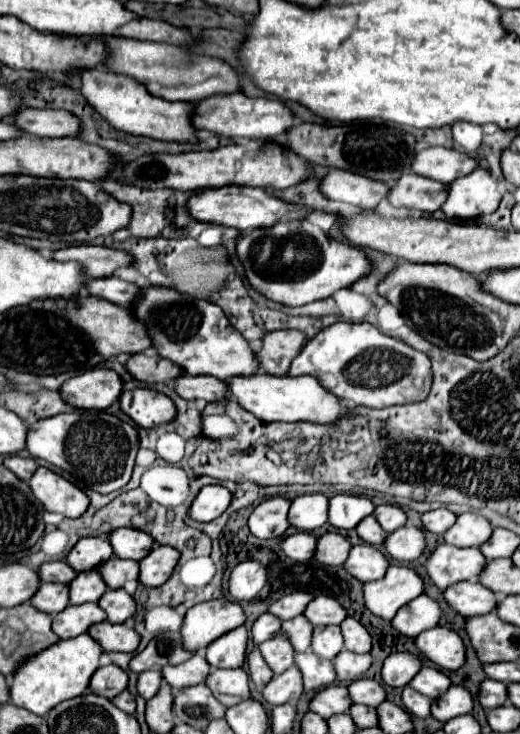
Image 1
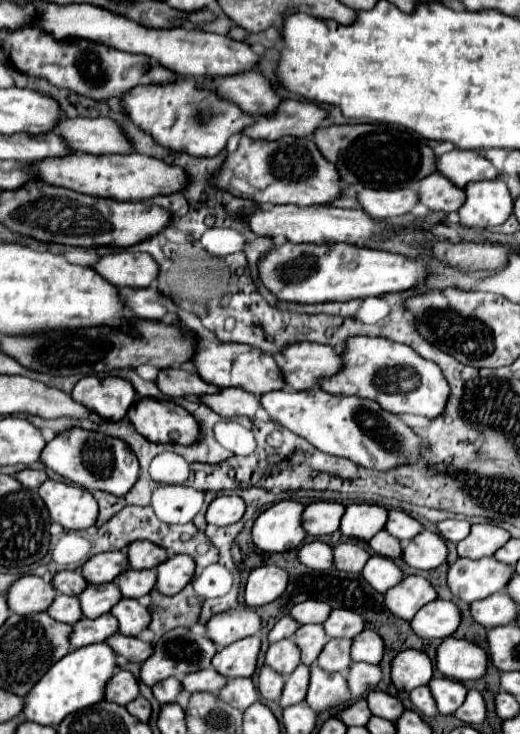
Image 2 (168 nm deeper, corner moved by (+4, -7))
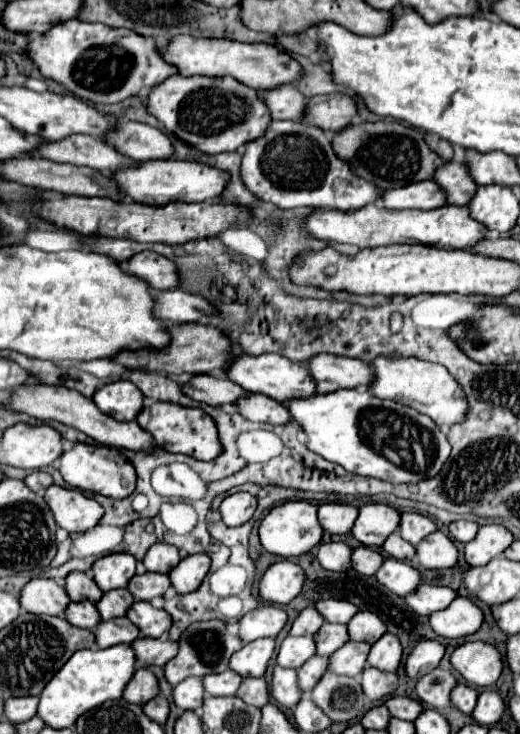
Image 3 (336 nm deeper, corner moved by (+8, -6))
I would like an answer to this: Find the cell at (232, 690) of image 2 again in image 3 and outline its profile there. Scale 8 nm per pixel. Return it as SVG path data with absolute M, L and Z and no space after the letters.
M244 678L240 690L238 690L238 696L246 702L246 704L252 704L252 706L266 706L270 702L270 688L268 688L268 682L264 678Z

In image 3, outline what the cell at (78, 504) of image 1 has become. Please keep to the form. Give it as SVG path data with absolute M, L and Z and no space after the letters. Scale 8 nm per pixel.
M50 486L44 492L44 498L58 526L68 530L70 534L86 532L94 528L104 516L102 506L94 498L86 496L84 492L76 488L72 490L72 488L62 488L62 486Z

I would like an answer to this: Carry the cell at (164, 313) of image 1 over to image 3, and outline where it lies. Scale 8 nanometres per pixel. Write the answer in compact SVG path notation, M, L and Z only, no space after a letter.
M238 354L238 358L234 358L234 362L226 370L226 374L232 382L240 384L244 390L264 394L278 402L286 402L286 400L294 400L294 398L308 398L310 394L318 394L316 382L314 382L308 366L282 358L280 354L260 354L260 356Z

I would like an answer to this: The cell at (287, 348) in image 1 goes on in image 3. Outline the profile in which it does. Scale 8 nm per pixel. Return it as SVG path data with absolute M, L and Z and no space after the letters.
M318 354L310 360L310 372L318 384L318 392L334 392L340 388L358 388L370 386L374 382L372 368L358 360L334 354Z

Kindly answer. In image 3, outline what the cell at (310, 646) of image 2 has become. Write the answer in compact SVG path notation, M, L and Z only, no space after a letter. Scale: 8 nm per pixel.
M326 624L320 628L314 640L318 646L318 656L330 656L334 654L334 650L342 648L350 640L350 636L346 624Z

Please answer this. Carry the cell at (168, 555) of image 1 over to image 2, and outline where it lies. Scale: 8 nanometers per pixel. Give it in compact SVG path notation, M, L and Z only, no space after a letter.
M172 555L156 569L156 591L162 595L174 595L194 575L194 561L188 555Z

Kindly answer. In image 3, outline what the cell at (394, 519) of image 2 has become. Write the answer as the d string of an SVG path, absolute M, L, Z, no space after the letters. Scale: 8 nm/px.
M404 512L398 534L416 546L418 542L422 542L428 534L432 534L436 530L438 530L436 524L428 516L418 514L418 512Z

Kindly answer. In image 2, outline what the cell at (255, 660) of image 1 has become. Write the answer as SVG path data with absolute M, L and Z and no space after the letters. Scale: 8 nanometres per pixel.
M264 665L258 671L258 691L264 699L276 701L282 693L282 687L284 687L284 677L280 673L272 671L268 665Z

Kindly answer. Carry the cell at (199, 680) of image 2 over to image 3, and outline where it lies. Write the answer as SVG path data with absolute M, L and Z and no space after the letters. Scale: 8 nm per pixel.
M232 670L222 674L210 674L204 678L204 688L210 696L236 696L238 686L242 684L242 676Z

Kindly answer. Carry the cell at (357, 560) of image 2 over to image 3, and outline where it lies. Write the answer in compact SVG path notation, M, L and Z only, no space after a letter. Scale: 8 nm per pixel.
M360 546L352 552L352 568L360 574L366 574L366 576L374 576L378 566L382 566L384 560L386 558L382 552L366 548L366 546Z

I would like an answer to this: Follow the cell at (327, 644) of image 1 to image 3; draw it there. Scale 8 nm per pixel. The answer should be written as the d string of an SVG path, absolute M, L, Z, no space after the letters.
M348 642L330 656L330 670L344 676L360 676L370 652L368 642Z

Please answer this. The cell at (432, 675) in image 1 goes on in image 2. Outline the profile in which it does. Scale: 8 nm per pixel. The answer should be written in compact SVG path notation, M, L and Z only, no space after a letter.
M432 677L428 687L442 715L454 713L464 703L464 697L468 691L460 681L450 681L446 677Z

